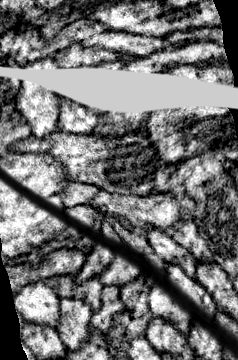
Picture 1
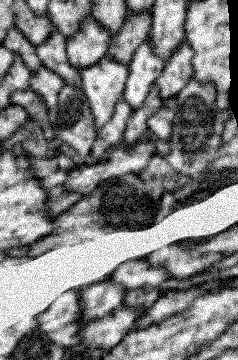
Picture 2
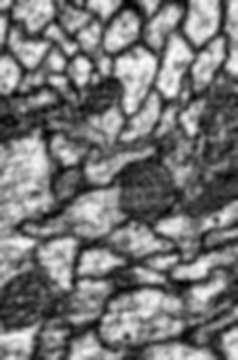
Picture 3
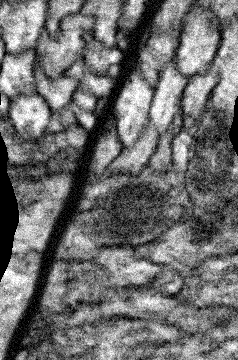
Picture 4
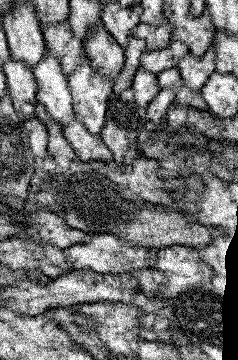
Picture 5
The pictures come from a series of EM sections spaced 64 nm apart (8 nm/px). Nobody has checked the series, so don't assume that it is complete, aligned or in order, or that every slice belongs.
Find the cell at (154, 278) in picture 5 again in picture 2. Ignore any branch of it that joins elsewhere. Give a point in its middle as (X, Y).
(100, 300)

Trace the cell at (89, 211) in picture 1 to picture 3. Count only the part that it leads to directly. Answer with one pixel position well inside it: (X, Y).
(72, 153)

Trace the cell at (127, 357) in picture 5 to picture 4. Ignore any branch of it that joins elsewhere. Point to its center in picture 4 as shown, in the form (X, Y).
(117, 337)

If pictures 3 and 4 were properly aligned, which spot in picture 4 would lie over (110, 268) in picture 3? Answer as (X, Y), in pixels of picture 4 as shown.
(107, 293)

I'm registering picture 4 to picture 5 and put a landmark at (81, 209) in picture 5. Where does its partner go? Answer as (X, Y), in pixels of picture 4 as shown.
(136, 223)

